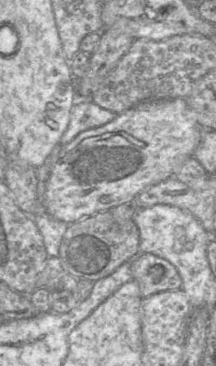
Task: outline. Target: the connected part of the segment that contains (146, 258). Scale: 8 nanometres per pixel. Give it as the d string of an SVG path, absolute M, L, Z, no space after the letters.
M140 253L130 261L132 279L138 283L140 295L146 298L155 293L182 288L182 279L173 264L150 253Z

